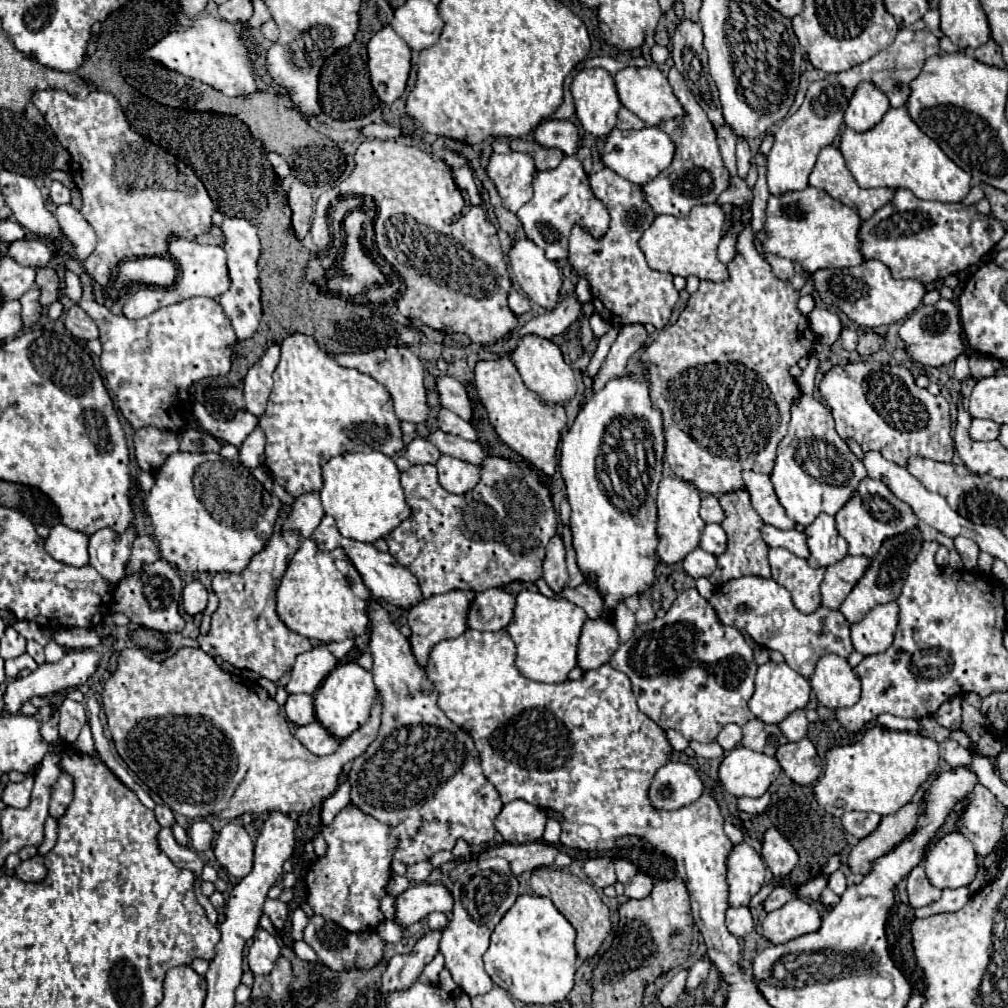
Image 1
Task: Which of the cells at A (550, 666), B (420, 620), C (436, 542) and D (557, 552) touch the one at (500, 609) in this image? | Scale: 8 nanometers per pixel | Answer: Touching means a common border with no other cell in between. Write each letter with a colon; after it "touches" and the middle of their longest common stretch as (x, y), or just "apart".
A: touches (513, 612)
B: touches (468, 610)
C: touches (489, 588)
D: apart

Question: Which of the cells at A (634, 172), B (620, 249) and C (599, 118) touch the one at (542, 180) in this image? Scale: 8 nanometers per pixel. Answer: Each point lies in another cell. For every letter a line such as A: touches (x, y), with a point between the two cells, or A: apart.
A: apart
B: touches (584, 228)
C: apart

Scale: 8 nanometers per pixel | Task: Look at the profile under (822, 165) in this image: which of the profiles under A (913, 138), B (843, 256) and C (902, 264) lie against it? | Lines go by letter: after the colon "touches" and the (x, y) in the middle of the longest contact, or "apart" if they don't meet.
A: touches (855, 179)
B: touches (837, 200)
C: touches (881, 207)

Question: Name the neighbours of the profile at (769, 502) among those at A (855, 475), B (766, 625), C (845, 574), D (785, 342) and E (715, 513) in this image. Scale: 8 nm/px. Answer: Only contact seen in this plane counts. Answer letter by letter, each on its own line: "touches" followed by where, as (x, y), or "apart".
A: touches (780, 502)
B: apart
C: apart
D: touches (755, 472)
E: apart

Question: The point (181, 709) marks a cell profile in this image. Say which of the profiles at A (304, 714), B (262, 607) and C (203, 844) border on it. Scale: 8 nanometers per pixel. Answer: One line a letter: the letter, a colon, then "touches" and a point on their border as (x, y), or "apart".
A: touches (286, 717)
B: touches (205, 651)
C: touches (200, 819)

